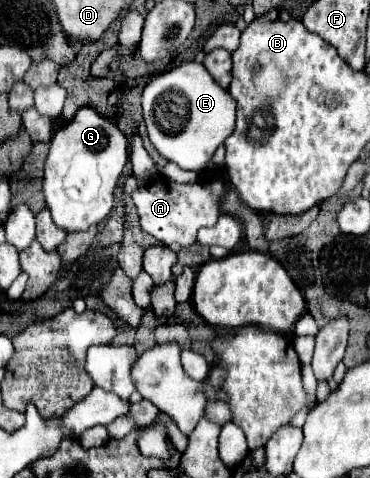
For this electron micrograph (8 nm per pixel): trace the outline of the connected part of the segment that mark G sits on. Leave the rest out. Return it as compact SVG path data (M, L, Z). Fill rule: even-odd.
M84 106L76 112L76 116L66 122L50 142L50 154L44 168L44 198L46 206L52 212L52 220L66 232L88 230L92 224L98 224L114 206L114 190L116 182L122 174L122 168L128 162L128 138L116 126L116 122L108 116L100 116L92 106Z

